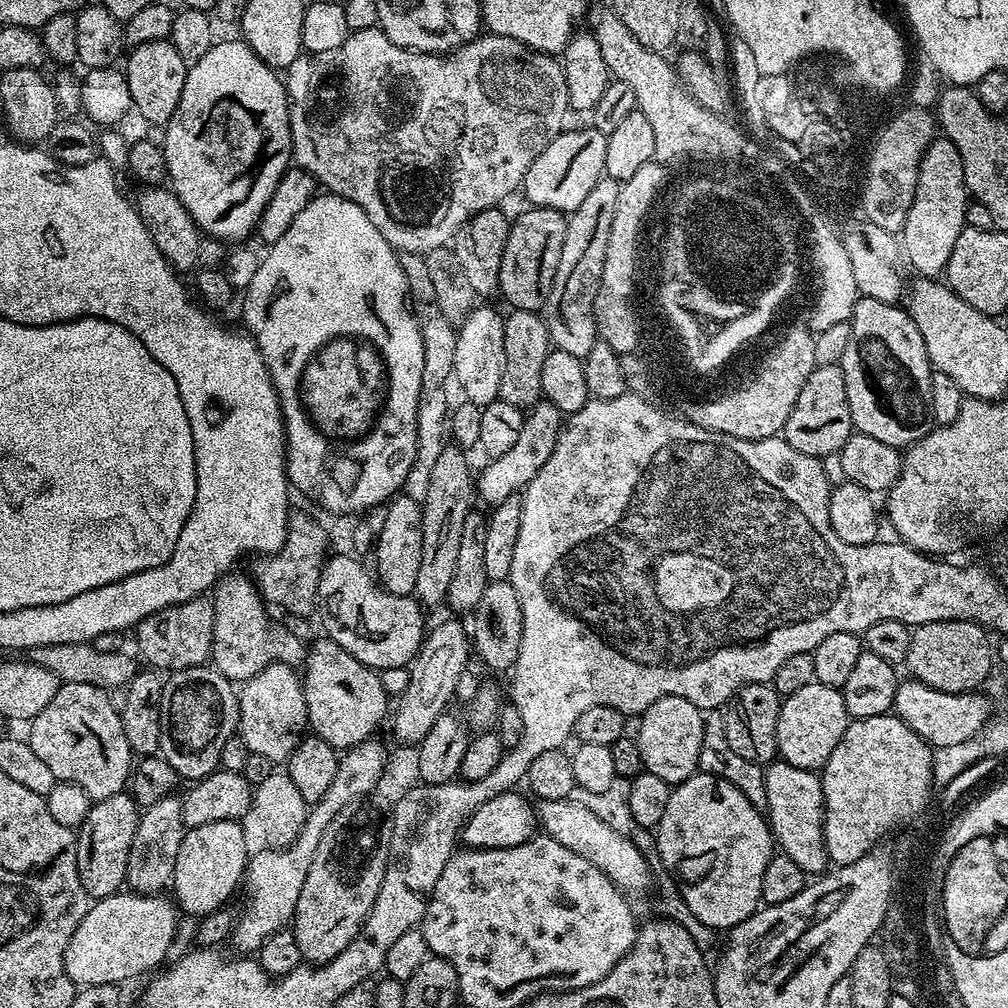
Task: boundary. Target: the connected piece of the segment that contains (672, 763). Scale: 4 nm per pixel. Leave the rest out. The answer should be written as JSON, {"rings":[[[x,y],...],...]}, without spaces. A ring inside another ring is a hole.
{"rings":[[[667,696],[658,698],[658,702],[651,704],[639,720],[638,743],[642,750],[645,772],[658,774],[658,778],[662,778],[673,786],[696,775],[700,767],[700,751],[704,733],[704,716],[701,709],[686,702],[686,698]]]}

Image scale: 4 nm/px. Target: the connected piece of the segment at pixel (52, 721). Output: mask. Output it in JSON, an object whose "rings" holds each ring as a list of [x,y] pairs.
{"rings":[[[61,683],[42,710],[27,725],[29,746],[46,762],[57,782],[82,786],[93,802],[105,800],[129,787],[134,753],[126,742],[122,718],[107,691],[85,684]]]}

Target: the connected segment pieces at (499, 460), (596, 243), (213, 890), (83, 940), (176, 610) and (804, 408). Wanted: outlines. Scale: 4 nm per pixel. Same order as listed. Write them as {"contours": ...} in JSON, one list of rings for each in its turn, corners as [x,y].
{"contours":[[[[541,399],[539,404],[533,404],[527,409],[522,426],[522,434],[516,441],[514,447],[506,450],[506,454],[491,457],[484,469],[479,469],[474,480],[474,492],[488,503],[495,506],[506,502],[506,498],[517,495],[521,490],[528,487],[528,483],[546,466],[546,458],[554,454],[554,446],[560,437],[560,429],[564,427],[565,417],[549,400]]],[[[601,178],[586,194],[586,202],[575,208],[567,217],[568,229],[566,238],[562,242],[562,254],[558,258],[558,270],[552,279],[552,289],[548,295],[548,302],[542,309],[544,323],[548,325],[548,339],[556,348],[566,350],[566,354],[574,354],[581,358],[588,356],[598,339],[596,331],[596,315],[594,306],[596,300],[596,285],[600,282],[602,266],[606,258],[606,246],[610,238],[610,226],[614,222],[614,212],[618,206],[621,181]]],[[[223,820],[206,822],[206,826],[185,831],[182,847],[178,850],[178,862],[174,862],[174,874],[170,881],[171,895],[181,913],[189,912],[193,918],[210,915],[211,912],[223,909],[236,888],[238,890],[241,887],[250,859],[244,826],[238,820]]],[[[121,890],[112,896],[99,897],[89,907],[82,922],[78,922],[78,926],[64,950],[64,975],[70,977],[72,983],[77,986],[123,985],[124,980],[132,980],[135,976],[142,975],[143,972],[151,973],[153,970],[159,969],[169,959],[169,957],[167,958],[168,951],[171,950],[172,943],[176,940],[176,916],[178,917],[177,905],[167,895],[165,896],[164,894]]],[[[207,595],[196,596],[174,606],[166,606],[154,614],[150,614],[134,629],[136,635],[136,648],[140,651],[139,659],[145,660],[145,665],[156,670],[163,670],[171,674],[180,672],[183,668],[198,668],[209,663],[212,655],[212,639],[214,638],[214,606]]],[[[817,364],[806,378],[806,386],[794,401],[794,410],[786,418],[784,441],[802,454],[823,458],[839,452],[840,447],[852,437],[854,429],[850,418],[850,402],[846,398],[846,378],[839,364]]]]}

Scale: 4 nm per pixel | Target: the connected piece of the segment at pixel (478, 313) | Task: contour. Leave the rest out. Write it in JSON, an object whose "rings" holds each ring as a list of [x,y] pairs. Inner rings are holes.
{"rings":[[[476,306],[459,325],[454,346],[454,377],[467,403],[483,406],[500,399],[502,366],[506,362],[504,316],[492,308]]]}

